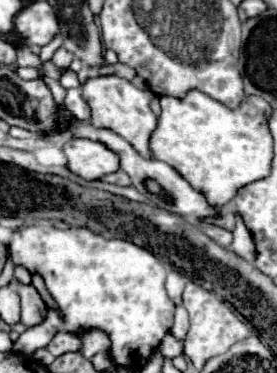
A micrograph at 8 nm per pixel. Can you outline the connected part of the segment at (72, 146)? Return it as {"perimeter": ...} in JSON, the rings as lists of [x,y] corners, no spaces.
{"perimeter":[[[72,139],[64,145],[64,155],[68,159],[66,167],[86,181],[96,181],[118,169],[118,155],[98,141]]]}

